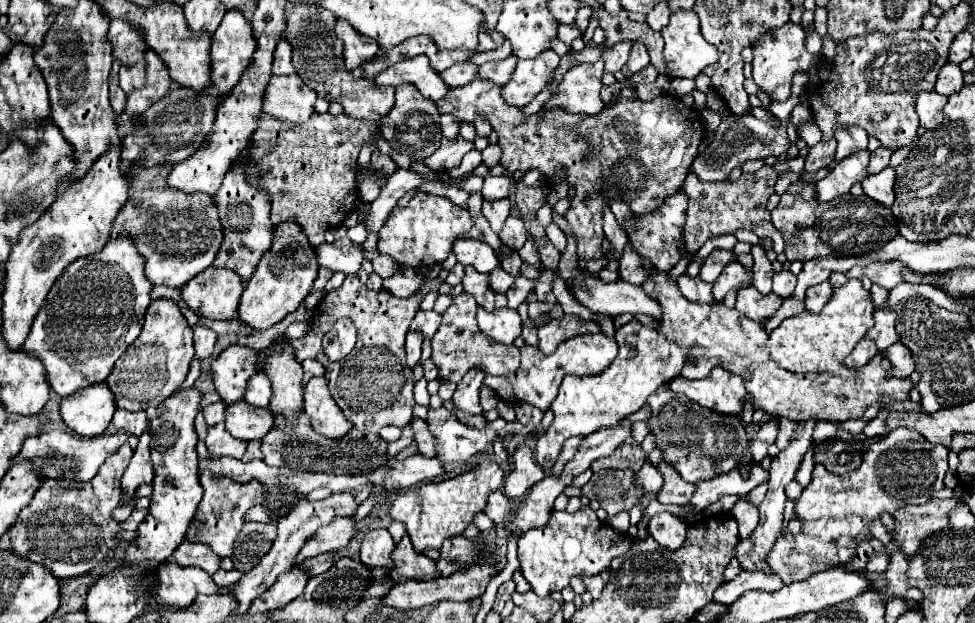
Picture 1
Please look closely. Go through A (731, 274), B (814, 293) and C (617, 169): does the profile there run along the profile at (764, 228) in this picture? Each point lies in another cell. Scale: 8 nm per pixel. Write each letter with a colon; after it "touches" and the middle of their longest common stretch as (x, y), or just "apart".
A: apart
B: apart
C: touches (683, 180)

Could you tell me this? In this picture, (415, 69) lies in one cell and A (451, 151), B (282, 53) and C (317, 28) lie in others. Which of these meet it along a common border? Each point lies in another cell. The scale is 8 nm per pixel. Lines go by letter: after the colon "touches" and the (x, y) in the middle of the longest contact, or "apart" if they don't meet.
A: apart
B: apart
C: touches (382, 84)

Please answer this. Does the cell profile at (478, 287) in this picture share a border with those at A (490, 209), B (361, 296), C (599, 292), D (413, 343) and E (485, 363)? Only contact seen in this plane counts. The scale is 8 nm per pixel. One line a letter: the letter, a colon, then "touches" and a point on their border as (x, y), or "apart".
A: apart
B: apart
C: apart
D: apart
E: touches (473, 297)

